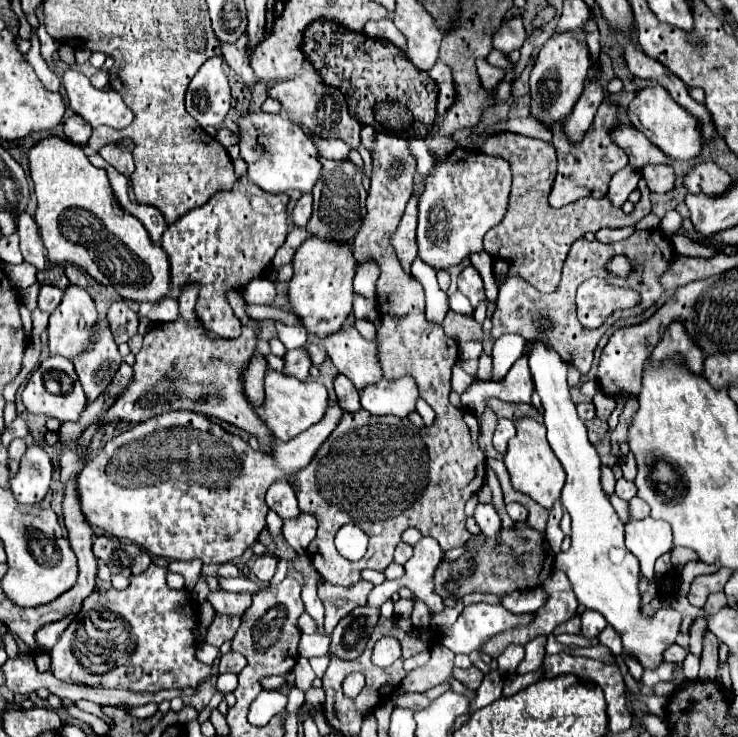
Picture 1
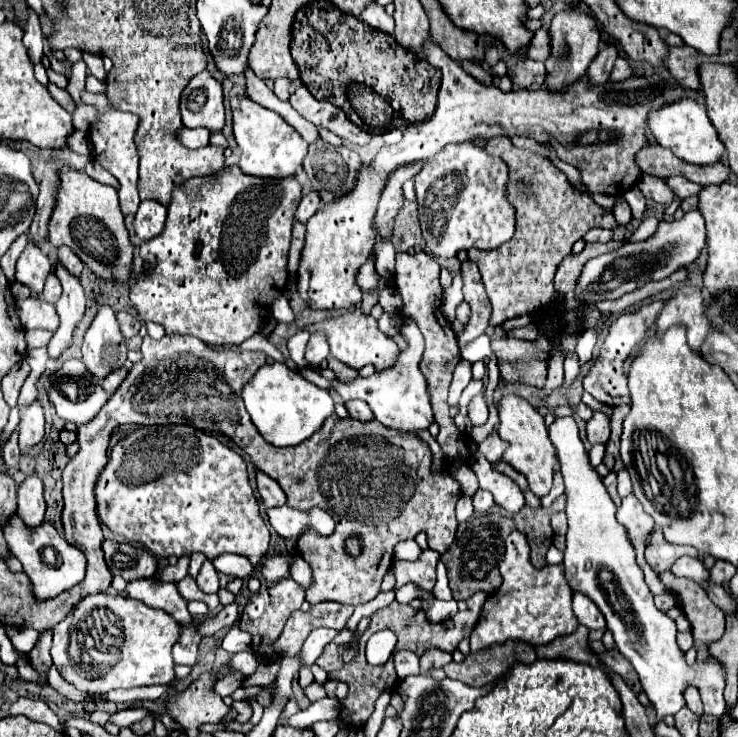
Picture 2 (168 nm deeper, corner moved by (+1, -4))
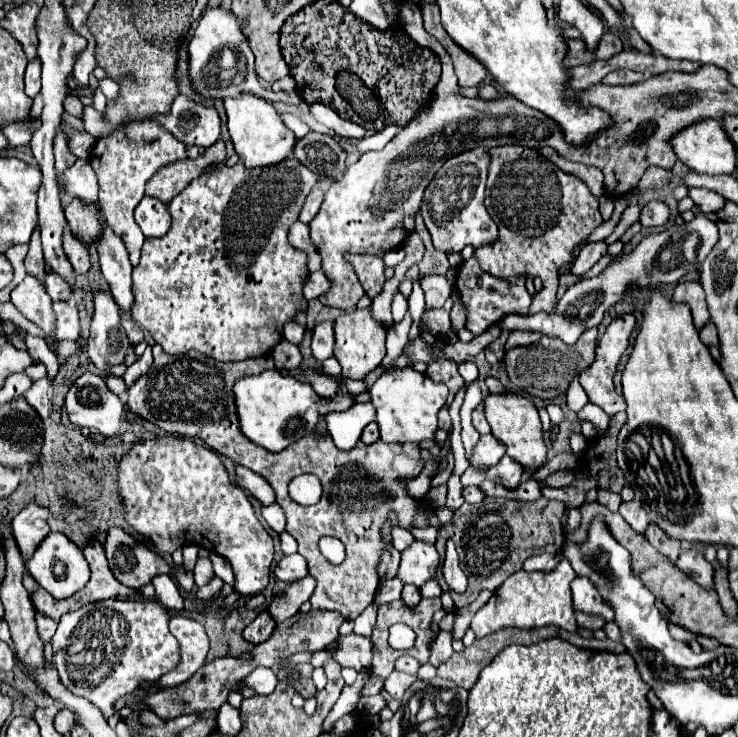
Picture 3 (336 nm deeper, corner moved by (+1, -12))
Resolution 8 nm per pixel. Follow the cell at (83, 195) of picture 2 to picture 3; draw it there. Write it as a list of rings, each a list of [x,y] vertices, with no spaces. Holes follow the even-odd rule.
[[[72,200],[70,206],[64,208],[66,220],[70,228],[76,232],[80,240],[86,240],[86,244],[94,244],[96,238],[100,236],[100,212],[94,208],[86,208],[80,200]]]

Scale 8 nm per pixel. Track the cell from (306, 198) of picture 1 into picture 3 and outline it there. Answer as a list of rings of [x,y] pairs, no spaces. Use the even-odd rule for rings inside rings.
[[[316,186],[316,188],[308,194],[308,198],[306,198],[306,202],[304,202],[304,208],[302,208],[302,212],[300,212],[300,220],[308,224],[308,222],[318,214],[318,210],[320,210],[320,206],[322,206],[322,200],[324,200],[324,192]]]

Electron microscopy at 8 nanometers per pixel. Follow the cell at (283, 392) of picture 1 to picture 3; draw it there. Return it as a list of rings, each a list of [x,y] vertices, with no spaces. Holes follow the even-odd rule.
[[[264,370],[258,376],[244,376],[234,384],[234,400],[236,400],[236,414],[240,422],[240,432],[254,444],[270,450],[280,452],[290,444],[298,442],[300,438],[308,436],[322,412],[334,410],[348,410],[354,404],[352,394],[338,394],[334,398],[320,398],[310,384],[298,384],[294,376],[280,374],[278,370]]]

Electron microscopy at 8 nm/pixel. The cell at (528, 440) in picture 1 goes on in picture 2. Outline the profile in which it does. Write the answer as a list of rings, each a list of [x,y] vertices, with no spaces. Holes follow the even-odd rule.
[[[506,394],[500,400],[498,414],[500,414],[498,434],[502,436],[502,440],[510,442],[502,460],[508,462],[514,470],[518,470],[520,474],[526,476],[528,486],[534,492],[534,496],[538,496],[538,498],[546,496],[552,488],[552,478],[554,478],[554,472],[556,472],[556,466],[558,466],[558,458],[556,458],[554,446],[548,438],[548,430],[546,430],[546,424],[542,420],[542,416],[532,408],[532,404],[528,400],[518,398],[514,394]]]

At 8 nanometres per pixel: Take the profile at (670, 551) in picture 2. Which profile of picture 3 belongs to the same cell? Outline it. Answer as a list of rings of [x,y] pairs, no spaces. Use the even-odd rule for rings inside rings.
[[[650,524],[646,530],[646,538],[650,540],[650,544],[654,544],[664,556],[670,554],[672,560],[676,560],[680,556],[680,540],[670,538],[662,528],[658,528],[656,524]]]

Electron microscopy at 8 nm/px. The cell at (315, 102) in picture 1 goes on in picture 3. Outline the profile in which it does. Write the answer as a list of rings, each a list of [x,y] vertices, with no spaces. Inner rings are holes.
[[[312,104],[312,106],[310,106],[310,112],[316,116],[318,122],[322,122],[322,124],[328,126],[330,130],[334,130],[334,132],[346,136],[346,138],[352,138],[352,136],[350,136],[350,134],[352,134],[352,126],[354,126],[354,134],[358,134],[358,130],[360,130],[360,136],[362,136],[362,132],[364,132],[364,128],[360,128],[360,126],[356,126],[356,124],[350,124],[350,122],[342,120],[330,106]]]

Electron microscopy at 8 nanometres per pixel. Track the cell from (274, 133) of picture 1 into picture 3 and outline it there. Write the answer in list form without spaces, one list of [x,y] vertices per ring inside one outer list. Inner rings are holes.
[[[240,94],[236,98],[224,98],[224,110],[228,116],[228,132],[236,152],[244,160],[246,168],[258,168],[266,164],[278,164],[278,160],[286,160],[292,154],[296,144],[296,136],[288,130],[274,110],[274,106],[254,94]]]

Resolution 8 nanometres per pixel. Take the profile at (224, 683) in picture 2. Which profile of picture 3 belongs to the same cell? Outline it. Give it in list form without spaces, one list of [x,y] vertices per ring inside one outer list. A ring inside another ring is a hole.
[[[256,668],[244,680],[240,680],[240,684],[254,688],[258,694],[270,694],[276,688],[276,682],[276,674],[270,668]]]

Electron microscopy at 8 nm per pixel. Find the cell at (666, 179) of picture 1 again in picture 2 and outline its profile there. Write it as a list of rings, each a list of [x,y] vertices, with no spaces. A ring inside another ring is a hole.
[[[670,176],[670,178],[666,178],[664,182],[670,186],[670,190],[674,192],[674,196],[678,196],[678,198],[682,198],[682,200],[688,198],[688,196],[696,196],[696,194],[702,190],[700,184],[694,184],[694,182],[690,182],[690,180],[682,178],[682,176]]]

